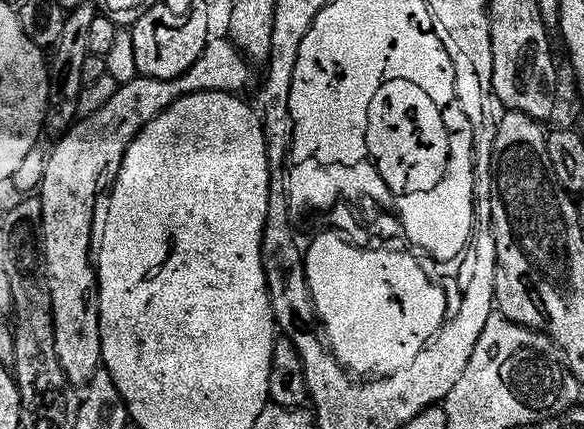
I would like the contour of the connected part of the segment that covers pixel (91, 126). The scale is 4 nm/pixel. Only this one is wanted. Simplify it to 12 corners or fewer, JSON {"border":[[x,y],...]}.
{"border":[[214,37],[182,78],[138,76],[58,141],[39,187],[57,354],[101,361],[99,199],[129,145],[187,94],[240,95],[254,67]]}

